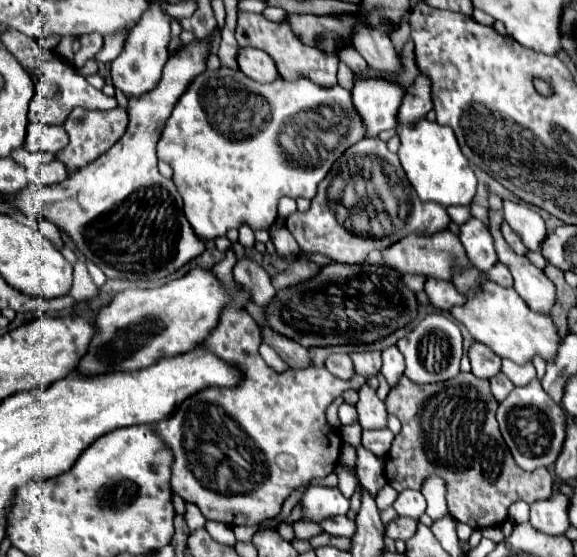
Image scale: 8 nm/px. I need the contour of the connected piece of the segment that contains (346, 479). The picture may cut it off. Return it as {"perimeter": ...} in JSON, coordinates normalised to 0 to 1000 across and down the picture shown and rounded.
{"perimeter":[[[593,826],[582,829],[579,847],[586,851],[586,876],[593,880],[593,887],[596,887],[600,894],[607,894],[607,890],[614,887],[614,880],[617,880],[617,865],[620,865],[617,847],[614,847],[610,840],[603,840]]]}

